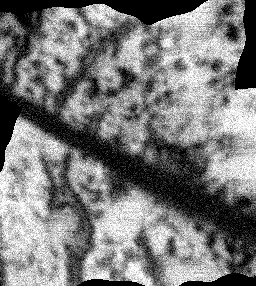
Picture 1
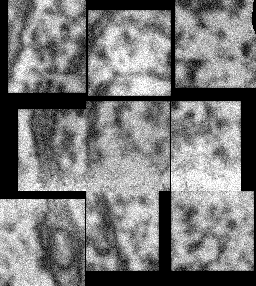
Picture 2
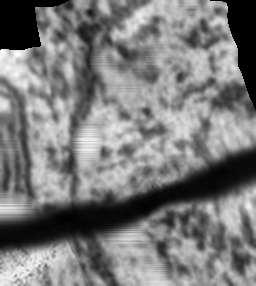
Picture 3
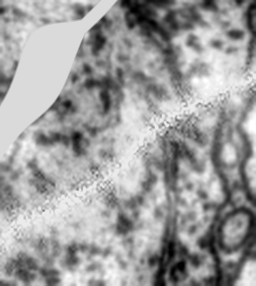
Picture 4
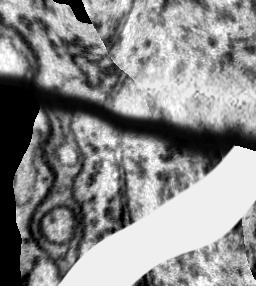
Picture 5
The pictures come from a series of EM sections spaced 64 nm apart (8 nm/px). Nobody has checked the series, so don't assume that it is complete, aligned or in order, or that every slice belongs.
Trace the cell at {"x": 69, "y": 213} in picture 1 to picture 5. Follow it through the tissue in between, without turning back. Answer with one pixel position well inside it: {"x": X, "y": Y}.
{"x": 56, "y": 224}

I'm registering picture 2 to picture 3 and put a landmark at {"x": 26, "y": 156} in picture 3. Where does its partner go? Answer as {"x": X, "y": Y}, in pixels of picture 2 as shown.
{"x": 12, "y": 48}

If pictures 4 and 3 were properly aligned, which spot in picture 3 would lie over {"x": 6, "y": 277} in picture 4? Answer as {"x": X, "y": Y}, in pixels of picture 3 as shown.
{"x": 251, "y": 251}

